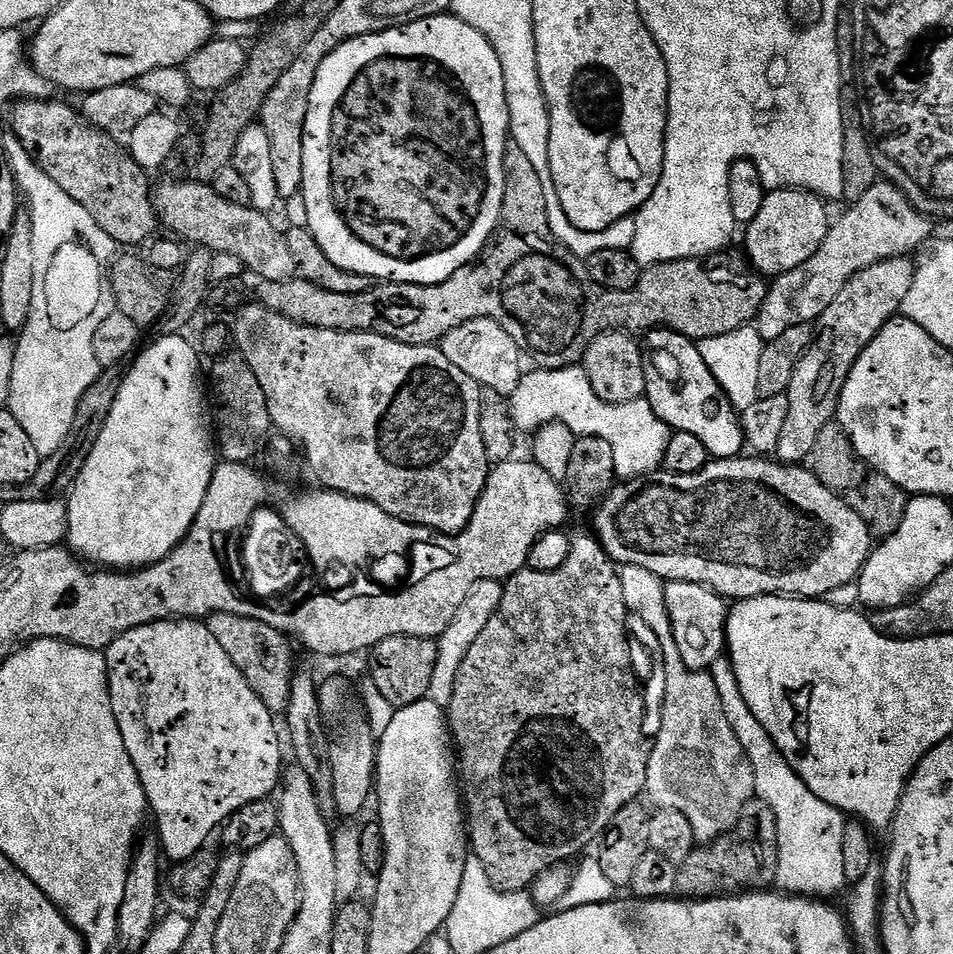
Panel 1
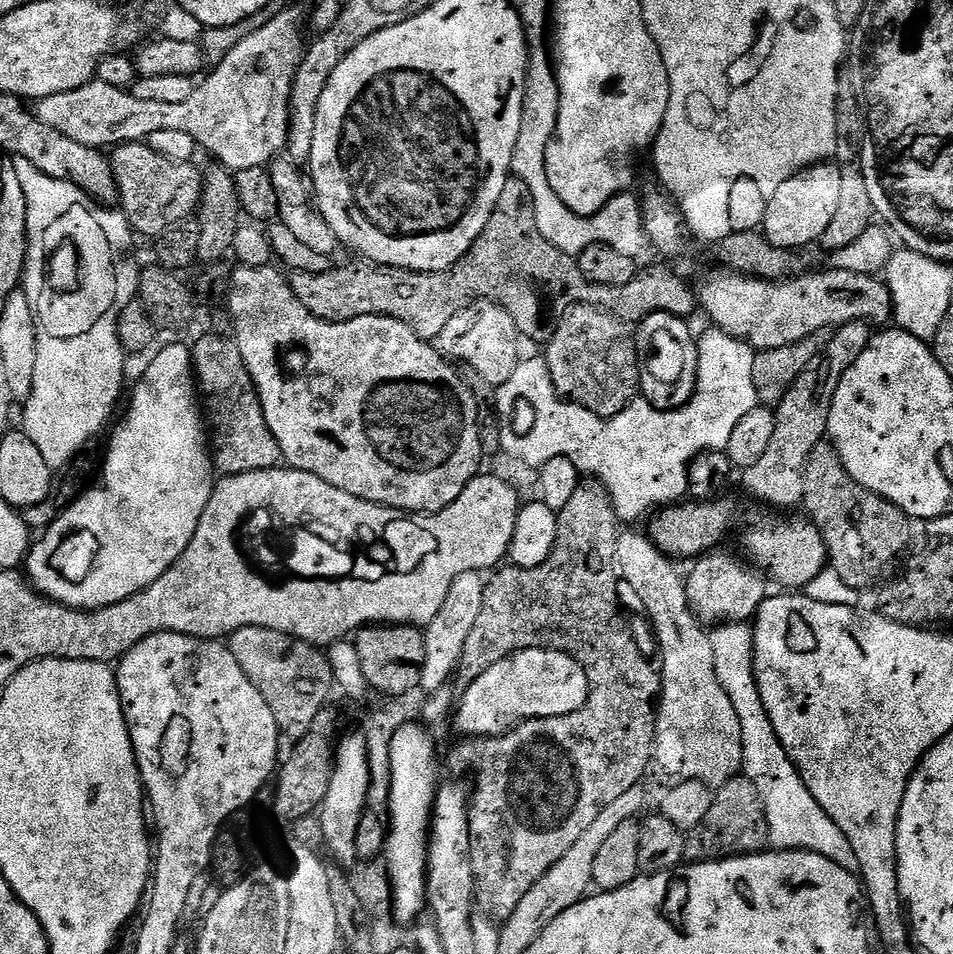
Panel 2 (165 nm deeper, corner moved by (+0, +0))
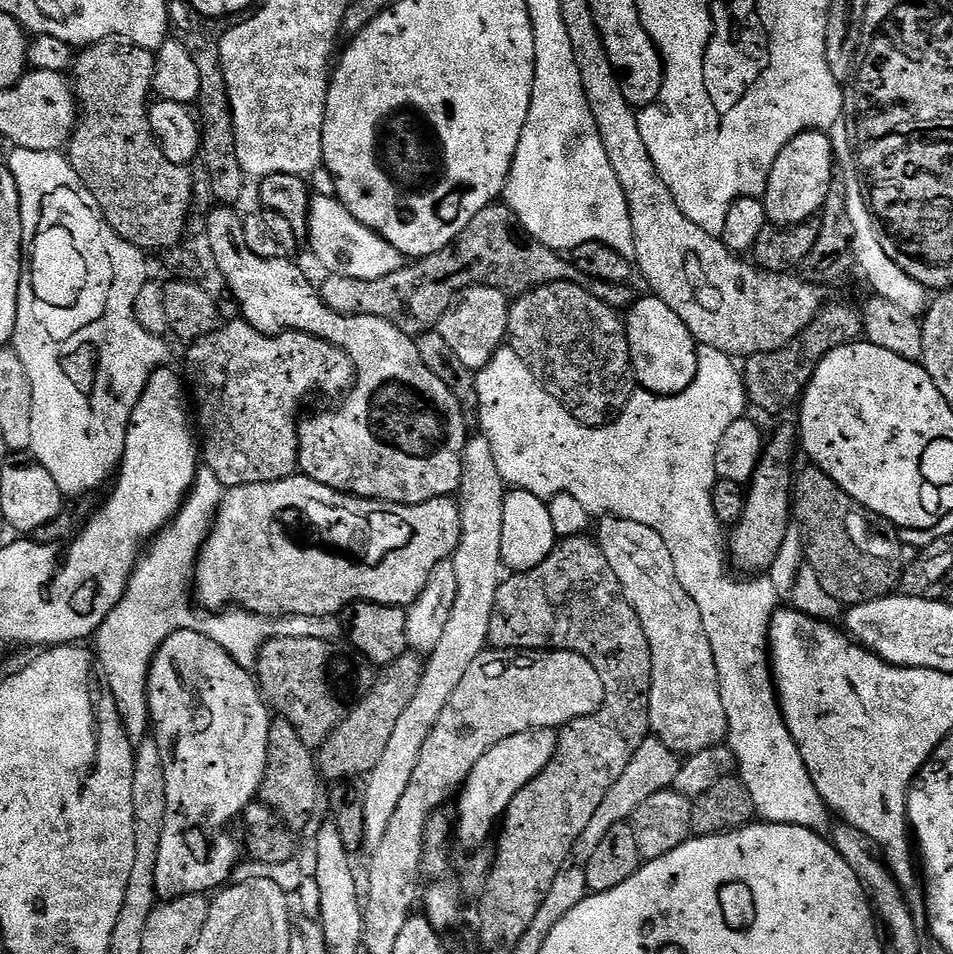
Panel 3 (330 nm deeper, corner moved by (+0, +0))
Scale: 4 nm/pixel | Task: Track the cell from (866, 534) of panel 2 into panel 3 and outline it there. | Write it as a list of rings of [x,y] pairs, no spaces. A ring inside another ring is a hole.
[[[807,467],[795,473],[791,515],[804,539],[807,567],[812,568],[818,582],[822,582],[822,590],[826,590],[826,594],[830,594],[840,606],[874,602],[893,595],[906,567],[906,559],[900,553],[901,545],[875,532],[873,517],[822,469]]]

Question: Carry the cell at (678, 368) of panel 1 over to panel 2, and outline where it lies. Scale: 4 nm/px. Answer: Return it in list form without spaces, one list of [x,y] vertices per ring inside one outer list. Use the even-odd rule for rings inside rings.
[[[655,312],[641,320],[636,337],[636,354],[640,365],[640,392],[654,408],[682,408],[696,392],[698,374],[697,337],[685,321],[665,312]]]

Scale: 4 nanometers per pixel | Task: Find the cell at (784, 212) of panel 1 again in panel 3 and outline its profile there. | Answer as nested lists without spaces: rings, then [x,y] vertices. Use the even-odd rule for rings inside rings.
[[[803,132],[798,134],[774,158],[774,166],[768,175],[768,185],[762,197],[765,217],[773,225],[789,228],[813,219],[823,209],[832,180],[832,140],[828,132]]]

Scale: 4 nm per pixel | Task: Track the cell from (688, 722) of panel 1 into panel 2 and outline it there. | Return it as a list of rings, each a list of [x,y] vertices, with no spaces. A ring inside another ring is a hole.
[[[636,532],[617,535],[615,571],[644,603],[660,643],[658,668],[662,673],[662,687],[656,714],[655,767],[673,776],[671,779],[676,782],[700,780],[703,784],[716,786],[741,771],[742,730],[738,714],[734,714],[734,706],[718,682],[708,632],[688,609],[684,580],[672,564],[675,563],[647,535],[639,536]]]

